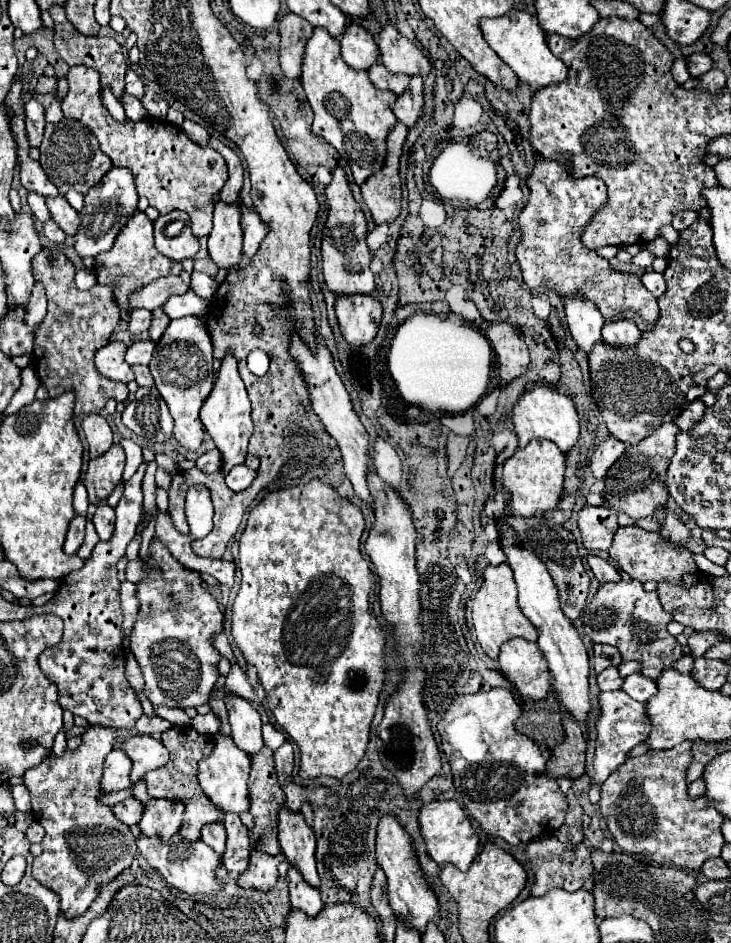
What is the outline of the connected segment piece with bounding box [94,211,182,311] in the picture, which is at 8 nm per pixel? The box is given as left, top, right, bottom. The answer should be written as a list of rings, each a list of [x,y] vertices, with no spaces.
[[[136,211],[126,225],[122,227],[122,231],[118,233],[114,245],[110,251],[102,253],[96,257],[96,265],[94,265],[94,273],[98,277],[98,283],[102,285],[112,285],[114,287],[114,295],[118,299],[118,303],[122,305],[122,309],[130,311],[128,307],[128,295],[132,291],[138,291],[140,287],[152,283],[154,279],[166,277],[170,273],[180,273],[182,271],[182,263],[174,261],[170,257],[164,257],[160,251],[154,249],[154,237],[152,237],[152,221],[146,217],[146,213]]]

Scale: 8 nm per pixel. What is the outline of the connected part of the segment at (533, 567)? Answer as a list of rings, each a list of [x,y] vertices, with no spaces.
[[[502,531],[508,535],[502,535],[504,543],[504,553],[508,557],[508,563],[514,571],[514,579],[518,585],[518,603],[522,613],[530,619],[530,623],[538,631],[538,647],[546,657],[550,679],[552,679],[552,689],[560,697],[562,705],[574,715],[576,721],[586,723],[588,713],[590,713],[590,699],[588,699],[588,653],[586,647],[572,627],[570,619],[562,613],[560,601],[558,601],[558,589],[546,571],[546,565],[534,557],[534,553],[520,549],[514,539],[514,531]]]

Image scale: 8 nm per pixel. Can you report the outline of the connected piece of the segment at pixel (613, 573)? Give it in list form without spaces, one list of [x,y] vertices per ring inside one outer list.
[[[588,555],[588,565],[590,565],[594,577],[596,577],[600,583],[608,583],[608,581],[618,581],[618,579],[620,579],[620,573],[616,571],[616,567],[612,567],[606,559]]]

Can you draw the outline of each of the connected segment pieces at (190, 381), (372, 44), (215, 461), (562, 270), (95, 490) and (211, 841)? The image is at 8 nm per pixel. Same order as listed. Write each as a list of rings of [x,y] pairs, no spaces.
[[[182,317],[170,321],[168,329],[156,343],[154,359],[148,367],[158,393],[168,403],[168,409],[174,417],[174,437],[182,447],[192,451],[198,449],[204,437],[204,427],[200,423],[198,411],[206,401],[206,395],[210,395],[216,381],[212,369],[212,343],[204,321],[198,317]]]
[[[350,23],[344,29],[344,35],[340,39],[342,59],[350,67],[366,69],[378,61],[378,47],[374,37],[358,23]]]
[[[216,449],[206,451],[202,457],[198,457],[196,467],[202,469],[202,473],[214,473],[214,471],[218,471],[218,467],[220,467],[220,455],[218,455],[218,451]]]
[[[536,155],[534,169],[526,179],[530,199],[518,217],[522,235],[516,247],[516,259],[522,269],[524,283],[534,291],[550,289],[560,297],[582,293],[598,307],[606,321],[626,317],[626,311],[634,311],[648,327],[652,327],[658,317],[656,297],[642,287],[636,275],[616,271],[606,259],[582,247],[580,241],[582,227],[590,221],[590,215],[606,203],[606,185],[602,179],[592,175],[574,179],[566,165],[568,161],[564,155]]]
[[[112,445],[108,453],[88,463],[88,471],[84,475],[84,483],[88,489],[90,503],[102,503],[110,497],[114,487],[120,483],[124,471],[124,449],[120,445]]]
[[[216,821],[212,825],[206,825],[202,829],[202,841],[206,845],[210,845],[218,855],[222,855],[224,853],[224,845],[226,845],[226,831],[224,831],[222,823]]]

